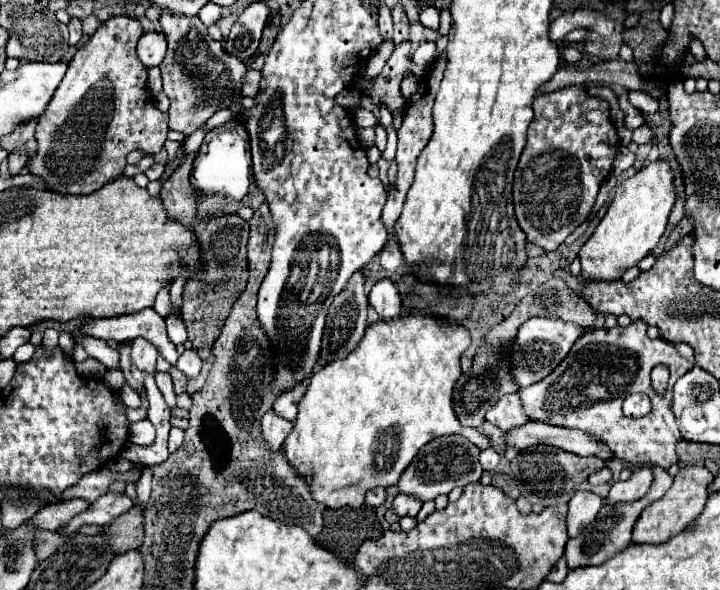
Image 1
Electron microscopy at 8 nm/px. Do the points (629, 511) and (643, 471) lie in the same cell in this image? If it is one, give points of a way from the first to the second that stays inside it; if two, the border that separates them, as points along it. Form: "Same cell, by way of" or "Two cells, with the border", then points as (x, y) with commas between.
Two cells, with the border (605, 502), (607, 504), (614, 505), (616, 503), (634, 502), (639, 500), (639, 498), (642, 498), (650, 490), (650, 487), (652, 486), (652, 466)

